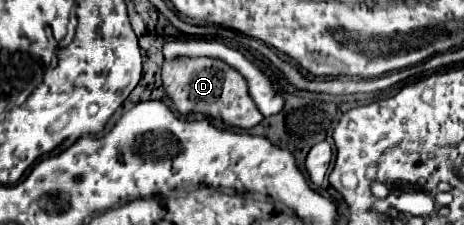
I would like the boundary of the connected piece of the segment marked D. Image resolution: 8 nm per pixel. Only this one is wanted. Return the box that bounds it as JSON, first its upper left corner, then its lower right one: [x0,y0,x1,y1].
[163,57,263,129]

